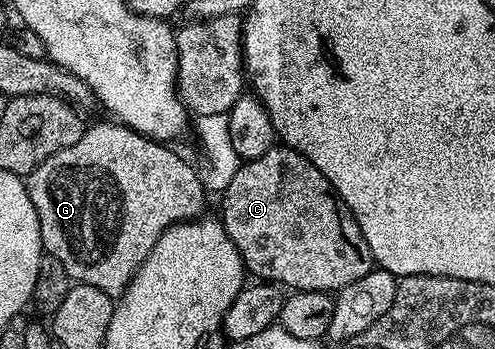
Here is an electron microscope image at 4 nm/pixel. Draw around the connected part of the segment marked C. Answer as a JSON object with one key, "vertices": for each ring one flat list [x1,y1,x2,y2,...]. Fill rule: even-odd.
{"vertices":[[277,144,265,156,243,162,227,190,221,194,223,214,221,221,229,240,243,257,244,267,256,274,256,279,296,290,344,290,353,280,361,280,373,268,373,259,365,236,353,216,353,212,341,200,341,196,321,176,321,172,305,156,289,147]]}

